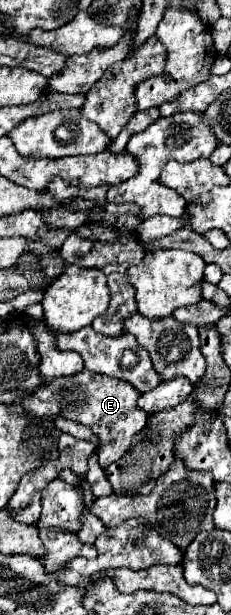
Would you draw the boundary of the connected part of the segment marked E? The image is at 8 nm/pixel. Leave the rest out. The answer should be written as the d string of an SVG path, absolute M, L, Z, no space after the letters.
M83 370L81 374L75 376L65 376L65 378L55 378L51 384L37 388L31 396L23 400L23 408L29 414L35 414L39 418L53 418L55 414L87 424L87 426L97 426L93 432L101 438L101 446L97 450L99 464L101 468L107 468L109 464L117 462L129 448L131 438L147 424L149 414L145 410L137 408L137 398L139 390L131 386L129 382L103 376L103 374L89 374Z

